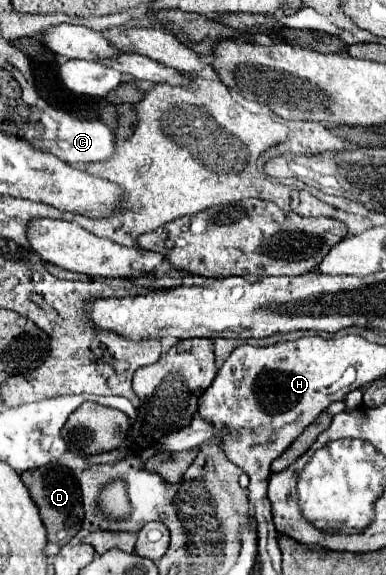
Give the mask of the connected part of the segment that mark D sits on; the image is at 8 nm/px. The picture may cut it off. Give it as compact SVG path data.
M46 465L46 467L24 471L22 481L26 489L30 491L32 501L40 509L40 519L48 531L48 541L56 545L70 543L70 539L80 531L82 519L84 519L84 509L80 501L80 485L78 485L76 475L68 467Z

